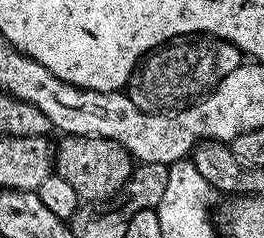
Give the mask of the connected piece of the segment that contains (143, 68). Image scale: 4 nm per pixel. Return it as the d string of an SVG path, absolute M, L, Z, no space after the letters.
M190 35L174 39L154 49L133 70L127 95L145 113L176 111L190 103L196 103L212 93L215 86L231 71L243 64L243 54L229 41L208 35Z

